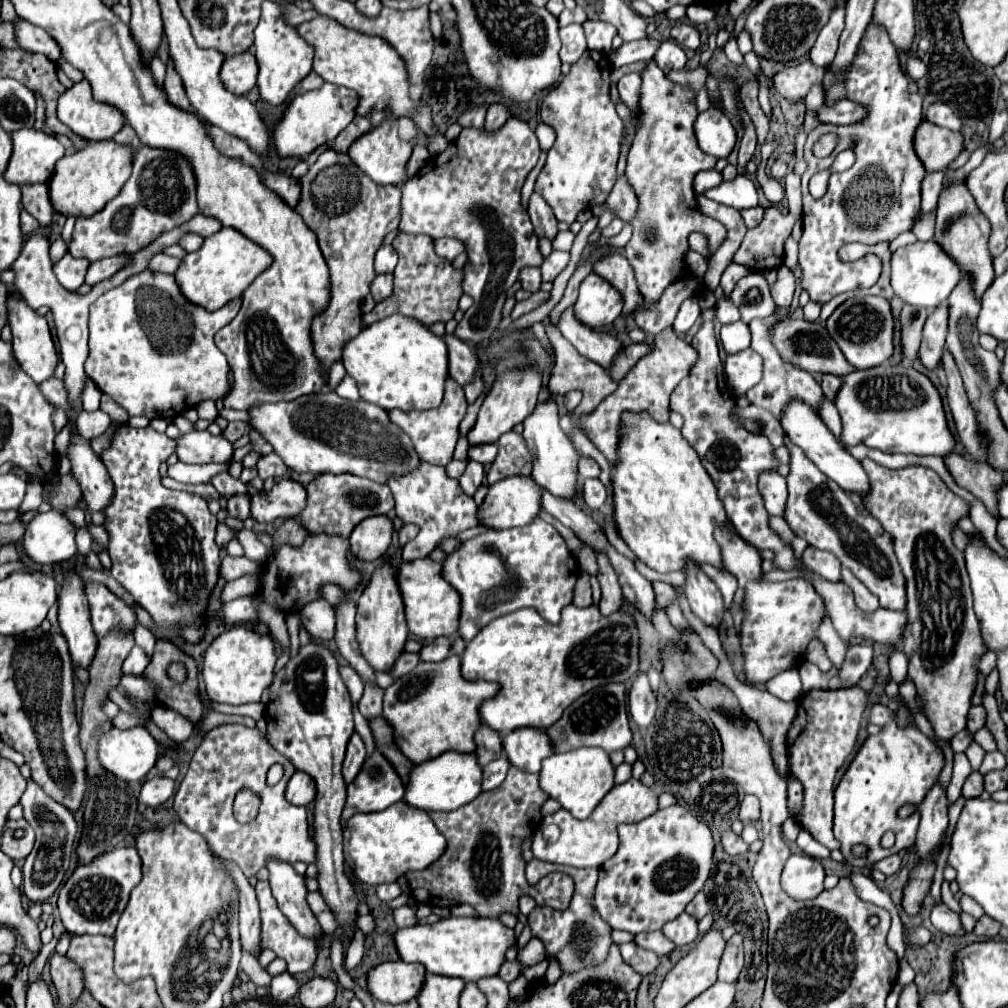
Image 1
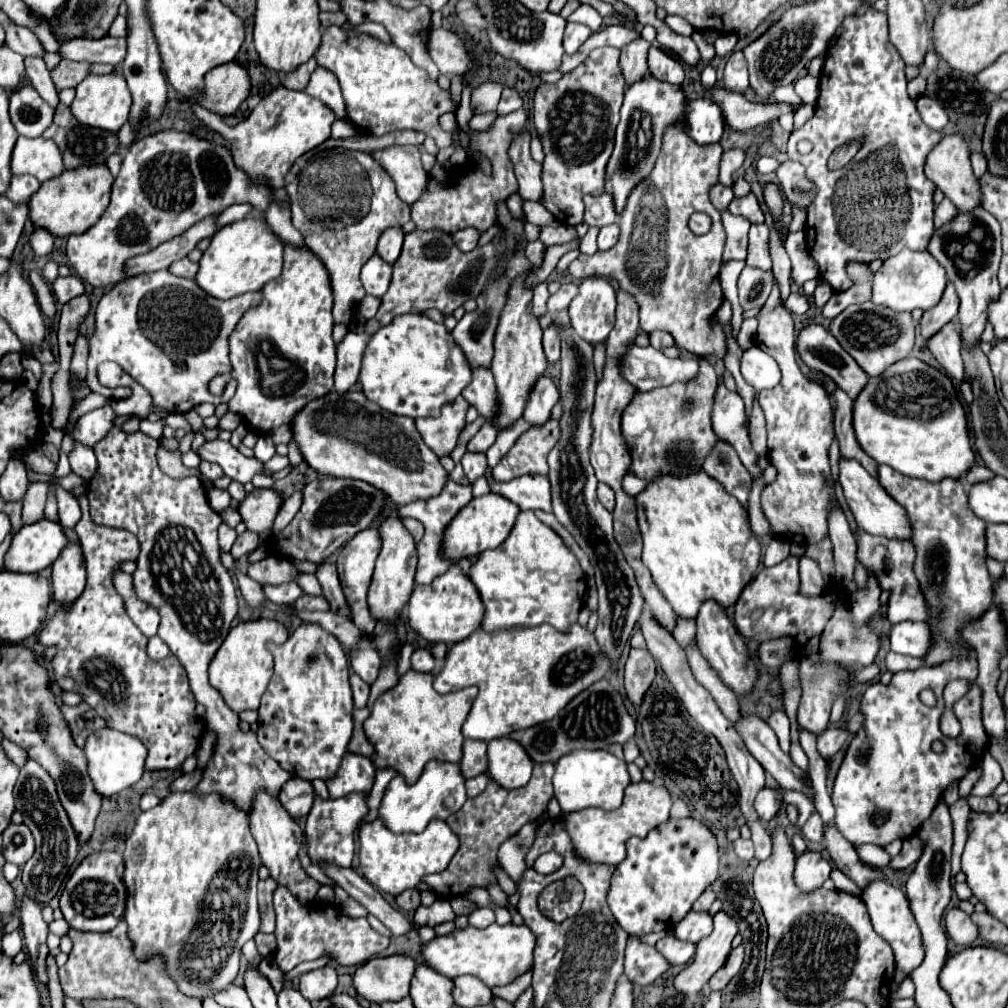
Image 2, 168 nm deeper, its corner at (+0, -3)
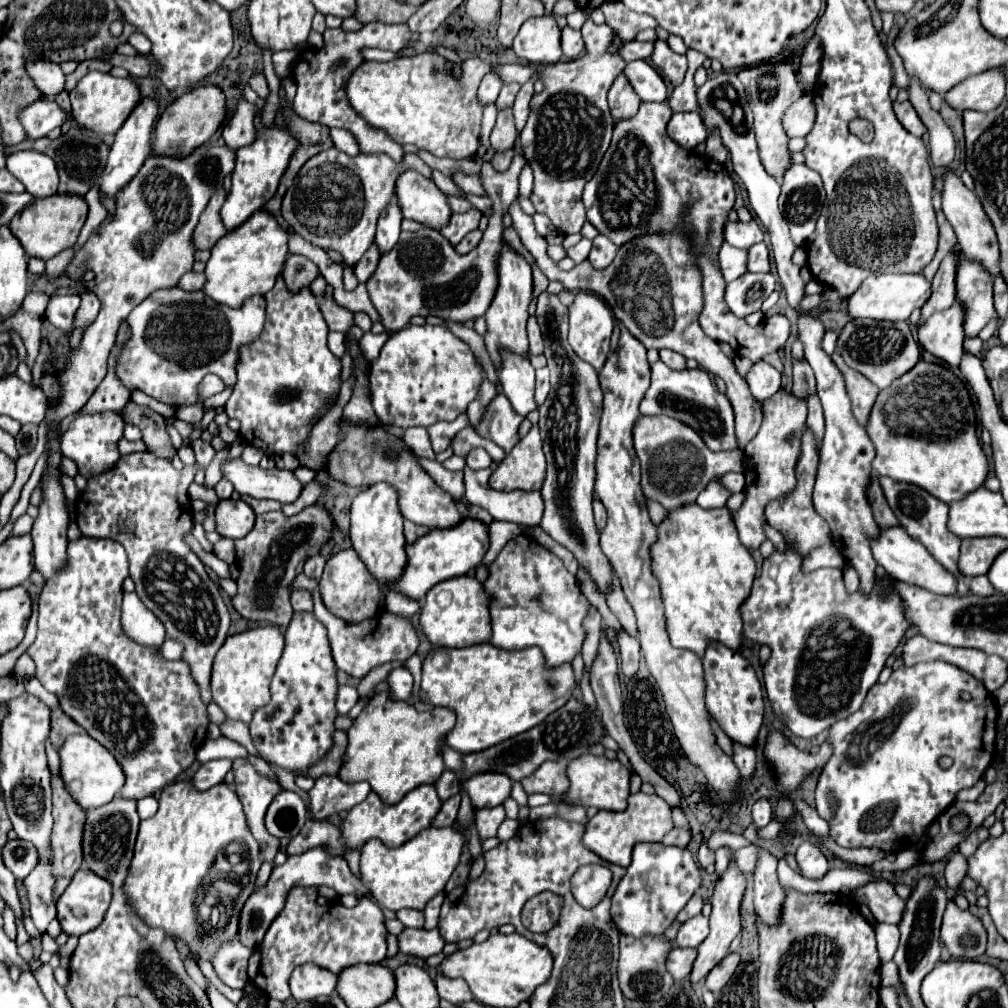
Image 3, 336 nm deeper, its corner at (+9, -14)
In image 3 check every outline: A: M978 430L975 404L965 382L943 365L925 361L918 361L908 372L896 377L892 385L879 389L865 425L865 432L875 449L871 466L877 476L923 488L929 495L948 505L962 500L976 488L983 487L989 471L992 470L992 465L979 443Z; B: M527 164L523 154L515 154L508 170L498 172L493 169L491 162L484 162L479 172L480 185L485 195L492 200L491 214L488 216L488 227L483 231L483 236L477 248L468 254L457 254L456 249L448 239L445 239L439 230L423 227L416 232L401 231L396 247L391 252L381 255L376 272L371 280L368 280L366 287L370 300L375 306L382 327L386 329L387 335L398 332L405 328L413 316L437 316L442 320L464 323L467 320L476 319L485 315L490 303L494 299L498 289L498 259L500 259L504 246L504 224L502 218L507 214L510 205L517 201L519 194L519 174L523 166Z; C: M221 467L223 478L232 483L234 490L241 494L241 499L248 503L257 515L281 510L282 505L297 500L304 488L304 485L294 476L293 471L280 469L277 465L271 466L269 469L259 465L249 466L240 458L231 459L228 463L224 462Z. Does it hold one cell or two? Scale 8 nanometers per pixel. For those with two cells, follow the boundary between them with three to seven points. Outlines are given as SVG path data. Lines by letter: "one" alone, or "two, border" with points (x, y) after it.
A: one
B: one
C: two, border (242, 496), (246, 494), (257, 498), (276, 499), (282, 504)

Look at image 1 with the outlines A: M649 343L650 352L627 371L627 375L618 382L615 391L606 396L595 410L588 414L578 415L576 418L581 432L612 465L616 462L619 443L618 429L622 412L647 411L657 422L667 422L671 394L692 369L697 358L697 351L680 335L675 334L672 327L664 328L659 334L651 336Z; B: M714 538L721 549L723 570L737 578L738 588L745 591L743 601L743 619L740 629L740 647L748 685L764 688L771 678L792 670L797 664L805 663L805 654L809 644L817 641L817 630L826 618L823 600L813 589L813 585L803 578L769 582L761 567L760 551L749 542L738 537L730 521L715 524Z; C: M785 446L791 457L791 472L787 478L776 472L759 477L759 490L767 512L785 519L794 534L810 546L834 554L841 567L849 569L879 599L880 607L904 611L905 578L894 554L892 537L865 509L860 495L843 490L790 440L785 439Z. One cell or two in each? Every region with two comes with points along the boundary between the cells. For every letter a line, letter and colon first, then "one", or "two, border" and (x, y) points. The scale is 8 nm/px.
A: one
B: one
C: two, border (786, 478), (787, 496), (785, 498), (783, 517)

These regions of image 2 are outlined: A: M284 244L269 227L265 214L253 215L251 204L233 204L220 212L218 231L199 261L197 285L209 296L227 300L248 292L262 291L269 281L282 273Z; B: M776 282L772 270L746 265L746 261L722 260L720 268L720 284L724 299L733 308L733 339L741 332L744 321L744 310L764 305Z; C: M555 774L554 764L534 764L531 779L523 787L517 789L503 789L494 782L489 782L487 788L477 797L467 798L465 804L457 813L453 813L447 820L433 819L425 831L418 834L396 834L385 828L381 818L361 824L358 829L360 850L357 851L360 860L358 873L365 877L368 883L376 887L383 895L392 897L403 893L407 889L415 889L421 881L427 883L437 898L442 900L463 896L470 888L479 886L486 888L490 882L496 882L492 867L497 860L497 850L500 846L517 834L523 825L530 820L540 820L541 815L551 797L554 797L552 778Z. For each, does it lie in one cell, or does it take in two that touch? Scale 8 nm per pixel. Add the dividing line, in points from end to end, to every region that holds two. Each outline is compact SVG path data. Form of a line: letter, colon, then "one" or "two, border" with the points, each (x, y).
A: two, border (252, 215), (250, 214), (239, 220), (228, 222), (218, 228)
B: two, border (745, 263), (737, 278), (737, 299), (743, 310)
C: two, border (446, 820), (446, 824), (458, 837), (458, 847), (443, 870), (427, 874), (422, 880)

